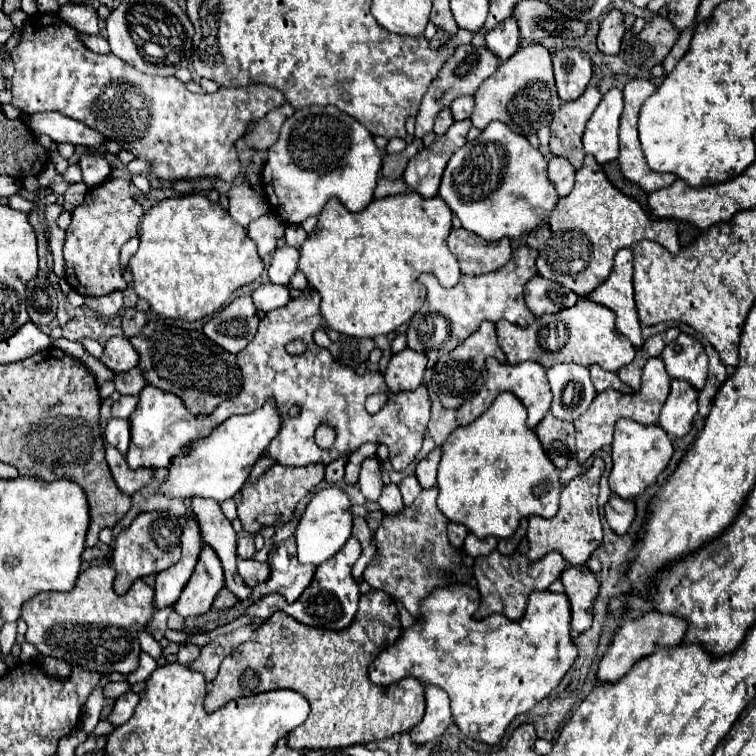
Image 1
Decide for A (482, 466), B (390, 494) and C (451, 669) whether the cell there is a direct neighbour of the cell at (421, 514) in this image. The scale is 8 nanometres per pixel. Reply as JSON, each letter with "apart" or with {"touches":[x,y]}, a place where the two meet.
{"A":{"touches":[438,507]},"B":{"touches":[395,514]},"C":{"touches":[428,595]}}

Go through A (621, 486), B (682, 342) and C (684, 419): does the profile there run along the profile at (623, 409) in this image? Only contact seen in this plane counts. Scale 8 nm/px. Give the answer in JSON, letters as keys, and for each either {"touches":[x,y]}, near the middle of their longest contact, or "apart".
{"A":{"touches":[629,419]},"B":{"touches":[665,367]},"C":{"touches":[665,400]}}

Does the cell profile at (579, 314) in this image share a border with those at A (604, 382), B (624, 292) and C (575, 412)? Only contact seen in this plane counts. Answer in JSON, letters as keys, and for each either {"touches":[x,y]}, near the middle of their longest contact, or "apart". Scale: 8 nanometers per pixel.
{"A":{"touches":[603,368]},"B":{"touches":[614,321]},"C":{"touches":[567,363]}}

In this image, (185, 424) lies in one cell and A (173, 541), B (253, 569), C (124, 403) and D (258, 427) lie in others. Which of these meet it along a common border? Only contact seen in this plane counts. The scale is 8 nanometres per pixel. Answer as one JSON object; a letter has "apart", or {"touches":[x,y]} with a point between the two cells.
{"A":"apart","B":"apart","C":{"touches":[135,408]},"D":{"touches":[188,445]}}

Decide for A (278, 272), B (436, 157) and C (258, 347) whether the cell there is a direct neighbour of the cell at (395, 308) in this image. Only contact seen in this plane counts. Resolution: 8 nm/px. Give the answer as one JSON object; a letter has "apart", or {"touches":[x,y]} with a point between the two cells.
{"A":{"touches":[299,259]},"B":{"touches":[421,195]},"C":{"touches":[319,307]}}

